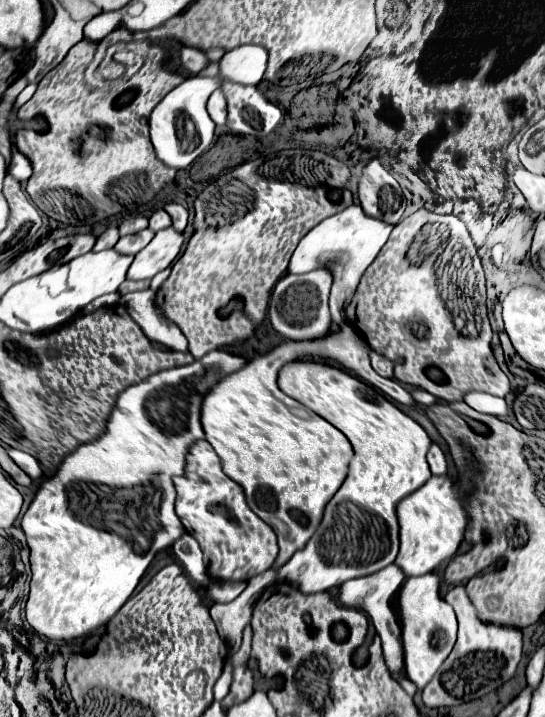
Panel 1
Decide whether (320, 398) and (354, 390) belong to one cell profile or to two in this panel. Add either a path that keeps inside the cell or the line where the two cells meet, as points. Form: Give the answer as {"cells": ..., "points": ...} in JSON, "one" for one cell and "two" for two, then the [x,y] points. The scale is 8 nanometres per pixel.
{"cells":"one","points":[[335,392]]}

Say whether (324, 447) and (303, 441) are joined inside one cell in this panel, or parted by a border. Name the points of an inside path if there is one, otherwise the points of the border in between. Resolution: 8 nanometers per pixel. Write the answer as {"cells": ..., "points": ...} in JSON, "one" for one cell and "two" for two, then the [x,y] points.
{"cells":"one","points":[[314,444]]}

